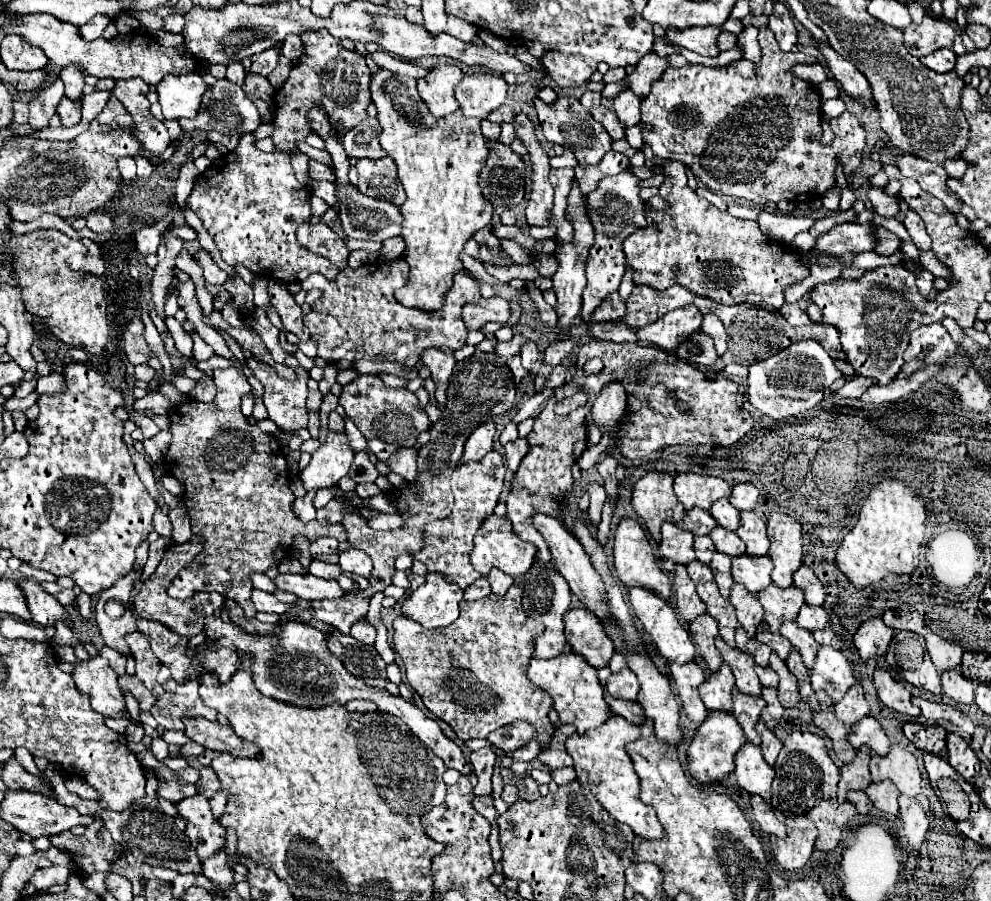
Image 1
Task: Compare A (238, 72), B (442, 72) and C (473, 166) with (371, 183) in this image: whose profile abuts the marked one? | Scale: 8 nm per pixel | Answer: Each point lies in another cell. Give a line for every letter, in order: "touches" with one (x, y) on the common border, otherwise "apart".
A: apart
B: apart
C: touches (399, 178)

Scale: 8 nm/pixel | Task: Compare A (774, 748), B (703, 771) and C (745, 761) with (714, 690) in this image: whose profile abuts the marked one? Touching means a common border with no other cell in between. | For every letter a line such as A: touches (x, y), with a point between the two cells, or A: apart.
A: apart
B: touches (720, 709)
C: apart

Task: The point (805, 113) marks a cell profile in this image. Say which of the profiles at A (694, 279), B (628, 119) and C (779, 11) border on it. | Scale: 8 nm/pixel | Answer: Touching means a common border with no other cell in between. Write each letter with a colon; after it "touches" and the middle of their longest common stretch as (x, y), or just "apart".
A: touches (680, 161)
B: touches (640, 110)
C: touches (776, 41)

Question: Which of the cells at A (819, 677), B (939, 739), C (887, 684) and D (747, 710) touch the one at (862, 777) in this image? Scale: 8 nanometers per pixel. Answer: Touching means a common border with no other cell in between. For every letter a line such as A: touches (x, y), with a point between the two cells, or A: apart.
A: apart
B: apart
C: apart
D: apart

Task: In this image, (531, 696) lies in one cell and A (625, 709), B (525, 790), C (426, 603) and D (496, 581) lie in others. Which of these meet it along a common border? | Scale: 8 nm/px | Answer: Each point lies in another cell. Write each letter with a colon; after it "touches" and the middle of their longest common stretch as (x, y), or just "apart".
A: apart
B: apart
C: touches (437, 627)
D: touches (505, 593)

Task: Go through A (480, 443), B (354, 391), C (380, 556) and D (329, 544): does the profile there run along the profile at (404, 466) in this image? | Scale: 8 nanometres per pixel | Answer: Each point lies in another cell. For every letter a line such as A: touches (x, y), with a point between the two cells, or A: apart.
A: apart
B: touches (398, 450)
C: touches (416, 467)
D: apart

